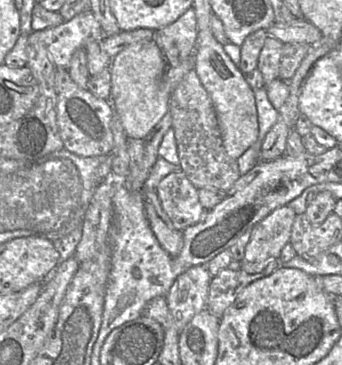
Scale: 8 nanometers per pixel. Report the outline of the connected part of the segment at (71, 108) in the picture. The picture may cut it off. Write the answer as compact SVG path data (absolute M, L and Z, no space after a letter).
M57 68L55 73L57 92L57 124L64 148L81 157L105 155L113 148L111 120L114 109L109 100L102 100L87 89L80 88L67 69Z

